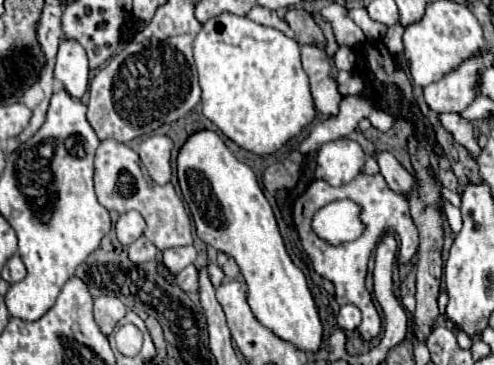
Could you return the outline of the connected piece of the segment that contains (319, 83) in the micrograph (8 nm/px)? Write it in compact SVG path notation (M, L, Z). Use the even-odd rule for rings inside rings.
M316 45L302 47L302 65L310 77L310 89L316 103L316 109L324 117L338 115L340 109L340 91L336 79L330 75L330 57L324 49Z

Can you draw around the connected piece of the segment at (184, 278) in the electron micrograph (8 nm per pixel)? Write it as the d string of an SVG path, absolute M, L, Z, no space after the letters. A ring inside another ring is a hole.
M190 265L190 267L186 267L184 271L180 271L178 277L176 277L176 283L178 283L180 289L186 291L186 293L198 291L198 271L196 271L196 267Z

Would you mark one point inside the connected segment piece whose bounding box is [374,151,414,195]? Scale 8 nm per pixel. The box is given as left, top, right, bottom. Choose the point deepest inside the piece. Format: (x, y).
(398, 179)

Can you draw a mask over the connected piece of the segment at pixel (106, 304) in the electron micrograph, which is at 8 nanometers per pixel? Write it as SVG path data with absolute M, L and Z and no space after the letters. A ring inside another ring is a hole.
M102 295L94 299L94 319L104 335L110 335L116 323L126 315L126 305L118 297Z

